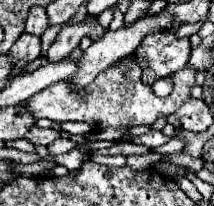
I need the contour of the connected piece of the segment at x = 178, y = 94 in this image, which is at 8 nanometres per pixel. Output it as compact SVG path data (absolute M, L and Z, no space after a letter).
M134 55L128 59L126 65L114 65L108 71L100 73L84 91L74 93L70 91L68 83L54 83L52 87L46 87L44 91L38 91L32 95L32 99L26 99L24 107L32 111L34 119L52 119L52 121L86 121L92 129L104 129L104 127L134 127L134 125L152 125L158 117L168 117L170 113L176 113L180 105L190 97L190 89L196 85L194 75L190 67L184 67L182 71L174 73L174 89L172 95L166 99L160 99L152 93L150 85L144 85L140 81L140 67L134 59Z

